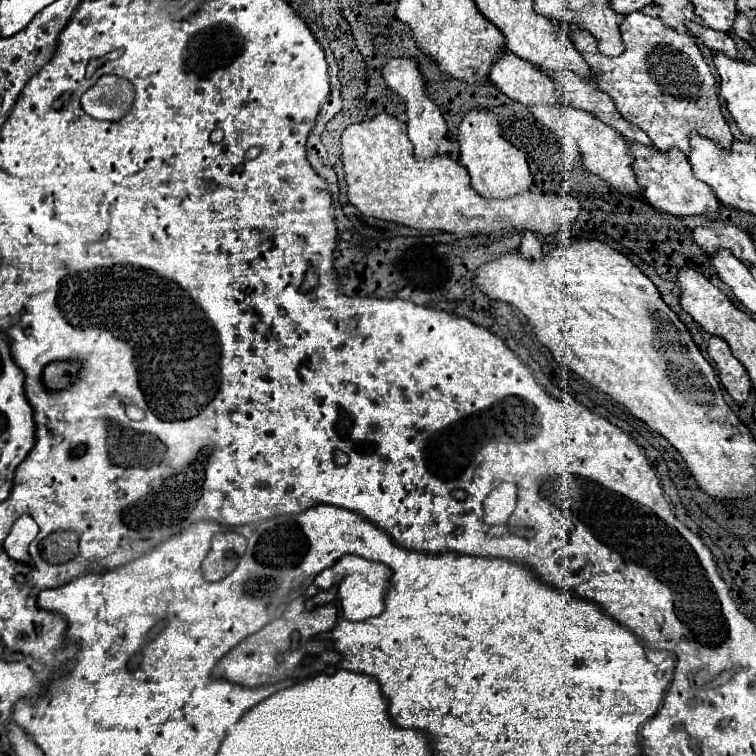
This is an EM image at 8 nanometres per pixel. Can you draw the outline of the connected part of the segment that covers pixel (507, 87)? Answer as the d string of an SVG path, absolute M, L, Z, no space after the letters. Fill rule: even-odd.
M502 50L490 68L490 80L512 100L522 104L558 104L562 94L556 84L534 64Z

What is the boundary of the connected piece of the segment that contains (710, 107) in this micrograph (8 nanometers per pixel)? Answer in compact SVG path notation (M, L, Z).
M642 12L626 14L620 24L620 34L626 48L620 56L610 58L598 50L598 40L590 36L590 32L578 26L570 28L572 42L594 72L594 84L614 98L622 118L642 128L662 152L680 148L688 154L688 134L696 128L702 136L730 148L734 136L720 112L716 78L704 62L694 36L674 32L672 28L666 28L662 20Z

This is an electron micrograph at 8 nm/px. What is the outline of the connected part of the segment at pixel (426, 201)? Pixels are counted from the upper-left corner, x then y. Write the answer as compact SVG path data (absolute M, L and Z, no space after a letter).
M376 114L368 122L356 122L350 124L342 132L342 168L346 172L348 182L348 200L354 204L364 216L398 222L404 226L420 228L420 230L442 230L442 232L454 232L458 236L472 236L472 234L490 234L498 230L532 230L540 232L544 236L560 230L562 226L576 220L580 212L580 204L572 196L560 196L560 194L544 194L544 192L532 192L526 190L518 196L510 196L504 200L488 200L480 194L476 194L470 186L470 176L466 168L452 160L450 156L434 154L426 160L416 160L412 142L406 134L406 124L396 120L390 114Z

